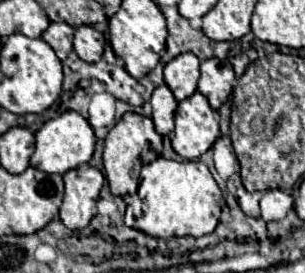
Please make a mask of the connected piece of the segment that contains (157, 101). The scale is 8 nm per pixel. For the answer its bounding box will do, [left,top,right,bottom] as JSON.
[151,85,177,135]

